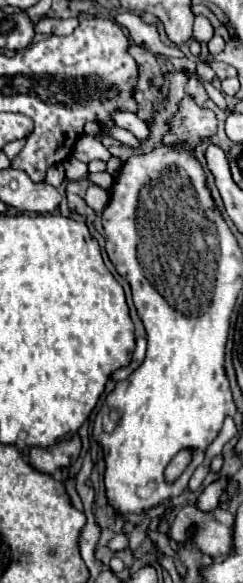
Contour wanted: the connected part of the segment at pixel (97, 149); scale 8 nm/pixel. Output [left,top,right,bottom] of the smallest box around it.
[72,137,110,163]

